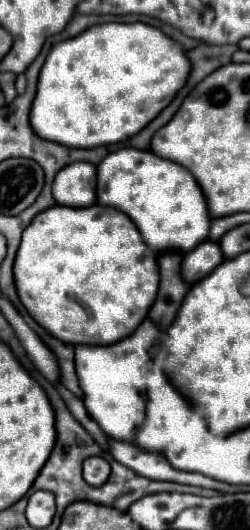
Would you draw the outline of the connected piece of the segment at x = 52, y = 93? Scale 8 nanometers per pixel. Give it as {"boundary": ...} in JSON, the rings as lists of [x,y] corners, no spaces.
{"boundary":[[[143,22],[97,24],[77,38],[55,44],[49,52],[39,74],[31,126],[41,138],[71,148],[123,142],[171,104],[189,74],[187,52],[159,28]]]}

